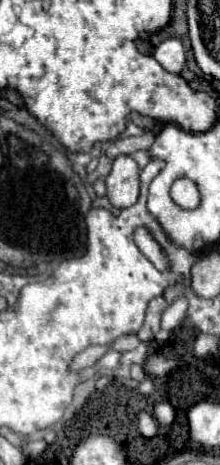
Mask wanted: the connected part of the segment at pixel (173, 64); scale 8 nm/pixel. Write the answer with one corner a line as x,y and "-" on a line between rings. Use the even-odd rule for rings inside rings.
175,37
165,39
163,43
159,43
155,47
155,59
161,63
163,69
167,69
169,73
181,73
185,67
185,49
183,43

